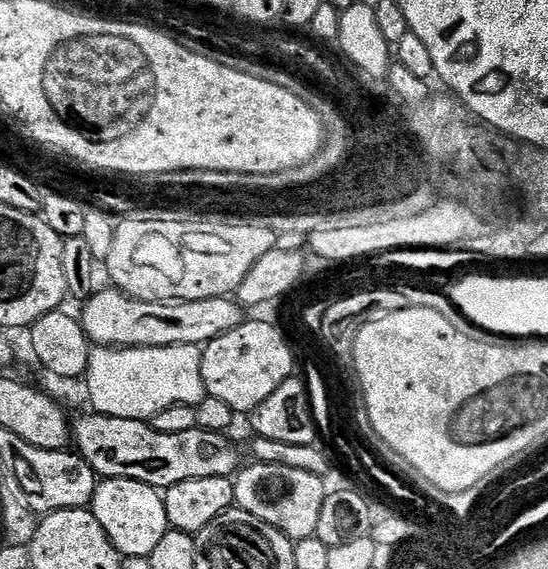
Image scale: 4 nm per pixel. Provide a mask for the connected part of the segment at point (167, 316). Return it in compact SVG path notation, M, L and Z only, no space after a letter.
M116 288L98 289L96 294L84 299L85 306L79 313L79 321L85 330L90 343L99 346L124 348L126 346L201 346L215 340L235 328L243 321L243 307L232 297L212 298L211 300L191 300L190 302L144 302L138 298L130 298Z

